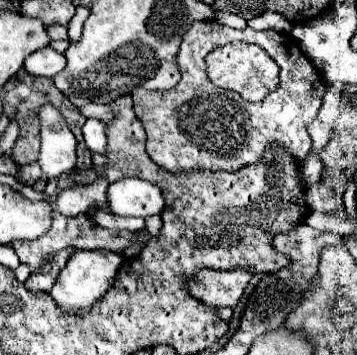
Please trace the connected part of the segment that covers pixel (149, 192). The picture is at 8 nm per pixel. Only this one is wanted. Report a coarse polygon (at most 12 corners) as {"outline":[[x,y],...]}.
{"outline":[[136,177],[114,181],[112,213],[148,217],[164,209],[162,191]]}

